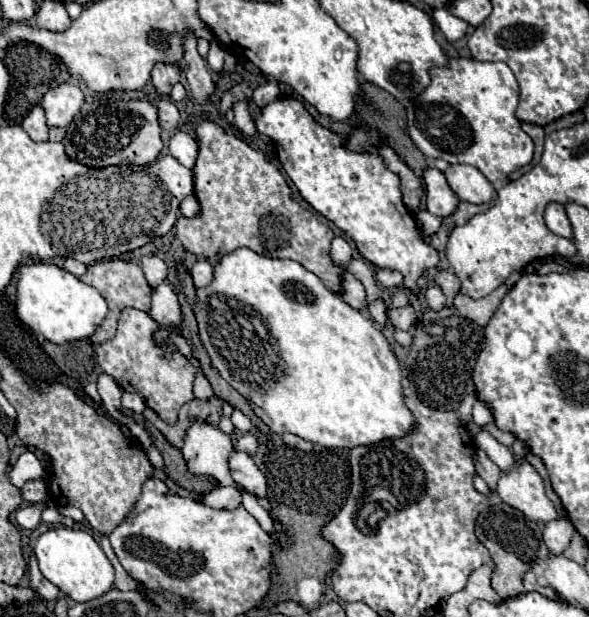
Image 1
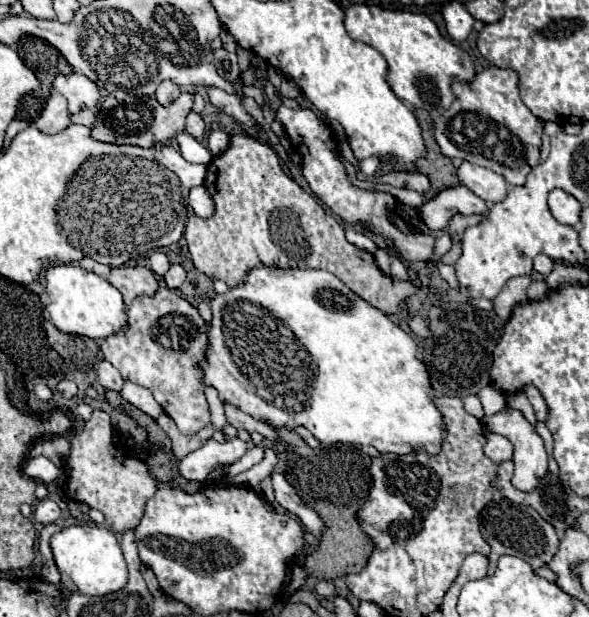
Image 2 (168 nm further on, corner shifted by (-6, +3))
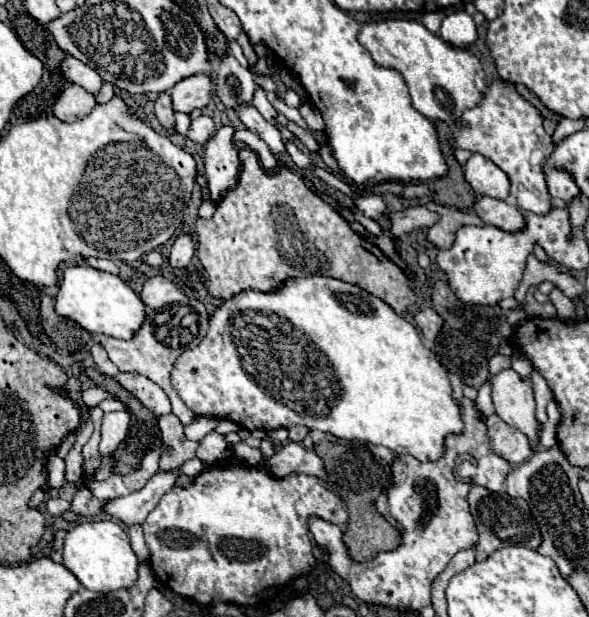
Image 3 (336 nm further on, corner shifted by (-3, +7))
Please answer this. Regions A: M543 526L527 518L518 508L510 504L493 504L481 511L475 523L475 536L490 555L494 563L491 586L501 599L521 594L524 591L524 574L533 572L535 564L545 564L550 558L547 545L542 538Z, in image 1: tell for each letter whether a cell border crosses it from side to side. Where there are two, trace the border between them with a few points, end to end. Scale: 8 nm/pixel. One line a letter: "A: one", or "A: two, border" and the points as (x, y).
A: one

